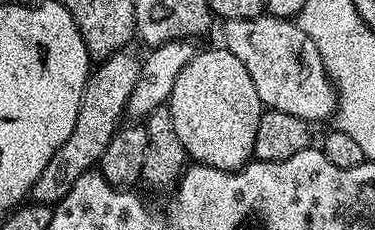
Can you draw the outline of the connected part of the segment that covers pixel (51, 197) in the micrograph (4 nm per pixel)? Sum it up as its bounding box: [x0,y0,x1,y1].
[29,49,142,205]

